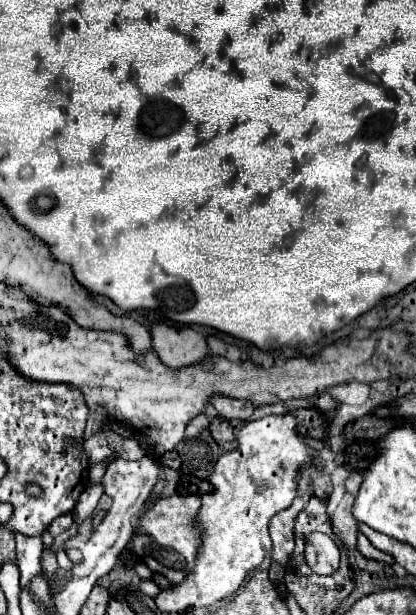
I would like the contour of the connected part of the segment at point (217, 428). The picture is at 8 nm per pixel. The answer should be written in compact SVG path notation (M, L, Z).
M215 416L209 424L209 430L211 430L211 436L215 438L215 442L223 448L223 450L231 450L235 448L237 440L235 440L235 434L233 434L233 426L229 420L221 418L221 416Z

